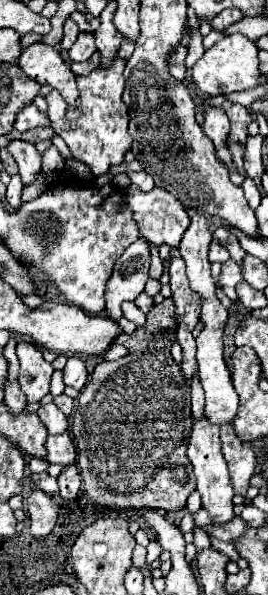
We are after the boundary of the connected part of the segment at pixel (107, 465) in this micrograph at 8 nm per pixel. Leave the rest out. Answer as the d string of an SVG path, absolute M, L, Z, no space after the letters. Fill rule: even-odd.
M172 299L154 305L146 315L146 323L136 327L132 335L120 335L116 341L132 353L118 361L102 361L96 365L90 381L80 391L76 401L72 439L76 445L76 465L84 471L84 491L92 501L110 509L160 509L178 511L186 505L188 495L196 489L190 461L186 459L186 445L192 429L190 385L180 373L180 367L170 357L172 341L176 341L176 319Z

